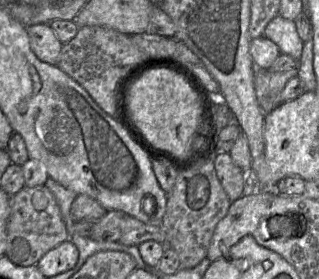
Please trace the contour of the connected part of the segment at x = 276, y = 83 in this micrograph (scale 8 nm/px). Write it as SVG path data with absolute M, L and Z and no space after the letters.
M298 67L285 72L271 72L256 69L254 75L254 89L258 105L264 114L270 113L280 103L280 93L286 83L296 77Z

